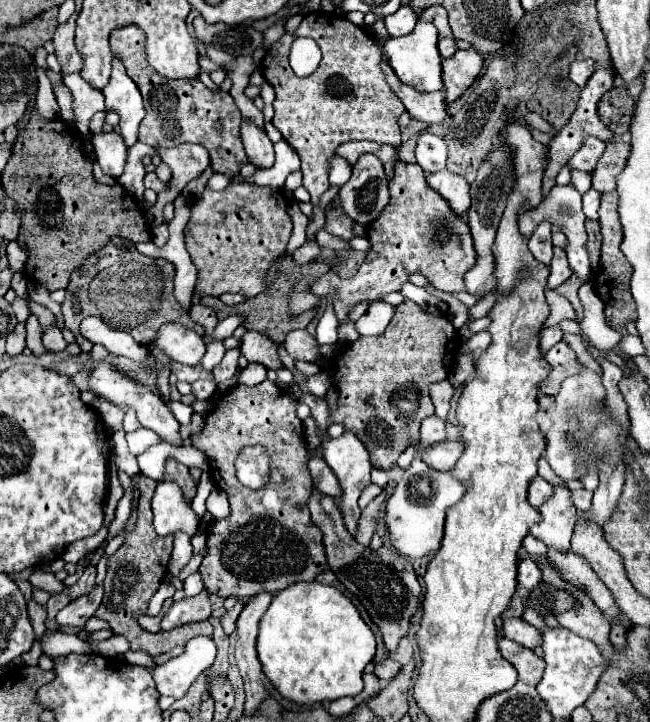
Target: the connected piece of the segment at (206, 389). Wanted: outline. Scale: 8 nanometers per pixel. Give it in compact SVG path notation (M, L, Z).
M202 378L192 384L192 392L198 400L208 400L214 394L214 380L212 378Z

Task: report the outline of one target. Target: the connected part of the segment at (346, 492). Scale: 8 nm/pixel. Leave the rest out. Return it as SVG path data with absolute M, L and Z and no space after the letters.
M344 432L338 440L332 440L328 438L324 444L322 444L322 458L328 462L328 466L332 468L332 472L336 474L338 482L340 482L340 488L342 488L342 496L340 496L340 512L344 516L344 524L348 528L348 532L354 532L356 530L356 524L358 524L358 518L360 518L360 508L358 508L358 498L362 494L362 490L370 484L370 470L372 470L372 464L370 464L370 456L368 456L368 450L364 448L364 444L352 436L350 432Z

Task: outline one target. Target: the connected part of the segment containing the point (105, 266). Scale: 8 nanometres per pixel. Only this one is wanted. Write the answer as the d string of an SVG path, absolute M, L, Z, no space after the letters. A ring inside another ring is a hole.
M116 242L104 246L100 252L96 252L90 260L86 258L78 272L72 274L72 280L68 284L68 298L62 304L62 316L64 326L78 334L76 342L82 352L88 352L92 344L84 340L78 332L80 322L86 316L98 316L102 318L112 330L126 330L132 334L132 338L146 346L154 340L156 330L166 322L180 322L188 328L196 328L196 324L190 320L188 312L178 304L174 298L174 264L166 260L152 260L136 252L134 246L126 246L126 250L120 250ZM72 298L78 298L80 312L72 310Z

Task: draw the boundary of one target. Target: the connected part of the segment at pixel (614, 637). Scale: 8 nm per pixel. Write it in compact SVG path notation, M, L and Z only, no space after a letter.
M618 624L612 625L611 631L610 631L610 640L613 643L615 648L622 650L626 643L625 628Z

